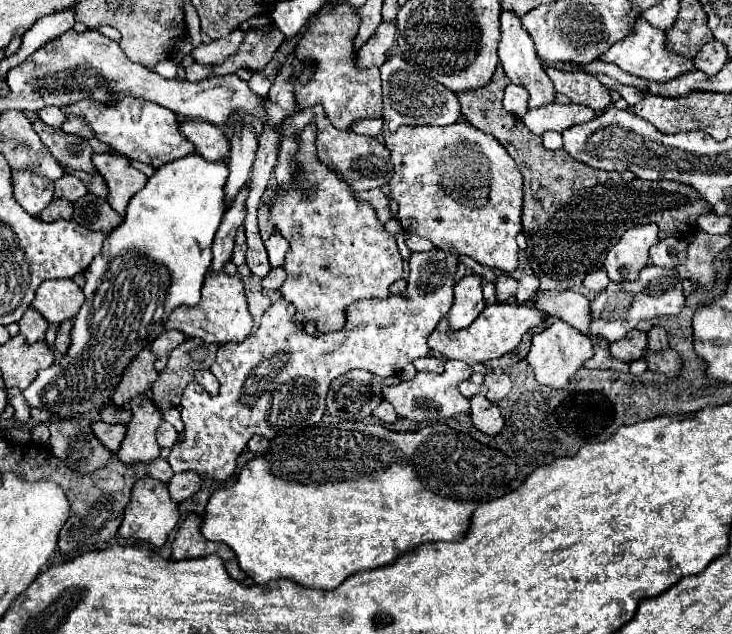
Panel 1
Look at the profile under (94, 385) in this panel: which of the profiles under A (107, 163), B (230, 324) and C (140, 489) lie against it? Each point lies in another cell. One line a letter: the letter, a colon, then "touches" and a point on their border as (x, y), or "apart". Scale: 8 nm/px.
A: touches (132, 196)
B: touches (187, 306)
C: apart

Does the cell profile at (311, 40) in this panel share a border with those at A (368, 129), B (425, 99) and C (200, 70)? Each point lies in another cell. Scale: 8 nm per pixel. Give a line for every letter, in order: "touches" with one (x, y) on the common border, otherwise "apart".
A: touches (365, 118)
B: touches (381, 92)
C: apart

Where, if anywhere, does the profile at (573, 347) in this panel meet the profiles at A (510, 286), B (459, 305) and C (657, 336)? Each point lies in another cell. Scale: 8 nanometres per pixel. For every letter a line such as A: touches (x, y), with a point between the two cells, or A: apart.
A: apart
B: apart
C: apart

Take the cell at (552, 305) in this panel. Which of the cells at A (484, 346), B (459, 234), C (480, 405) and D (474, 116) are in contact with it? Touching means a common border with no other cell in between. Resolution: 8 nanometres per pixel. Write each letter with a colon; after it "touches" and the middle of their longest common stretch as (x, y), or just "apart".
A: touches (541, 310)
B: apart
C: apart
D: touches (555, 289)

